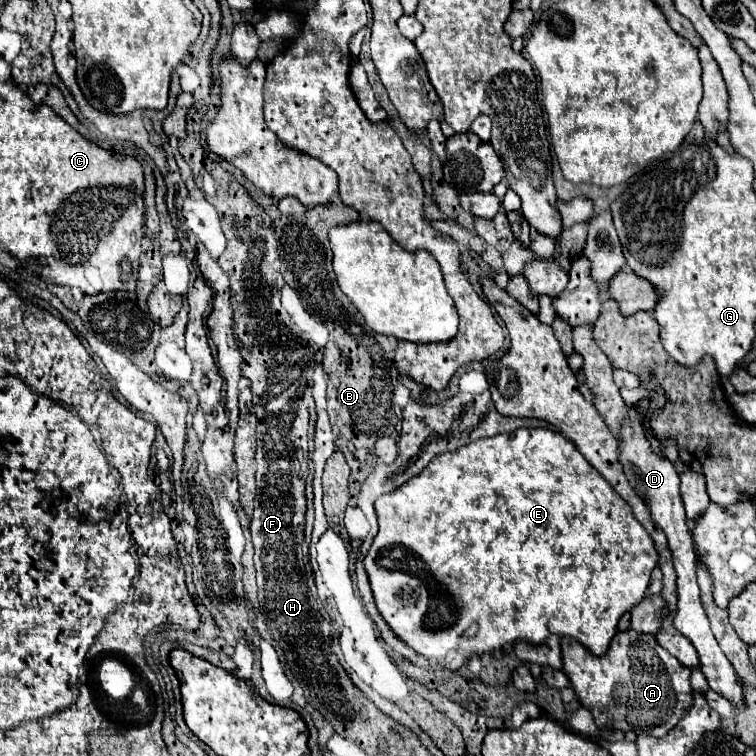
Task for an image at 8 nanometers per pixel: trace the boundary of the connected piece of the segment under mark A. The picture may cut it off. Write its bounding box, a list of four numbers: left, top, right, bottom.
[562,631,692,737]

